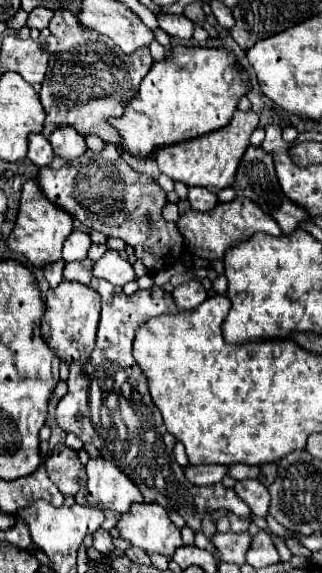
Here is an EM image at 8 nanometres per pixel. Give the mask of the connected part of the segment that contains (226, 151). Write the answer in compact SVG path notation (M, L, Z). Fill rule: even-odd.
M235 111L231 123L219 131L213 131L211 135L203 135L199 139L191 139L191 143L181 143L179 147L165 147L163 151L157 151L157 165L159 171L173 181L181 181L187 187L207 187L211 193L219 193L225 187L231 187L235 181L237 165L249 147L249 135L257 129L259 115L253 111L241 113Z

